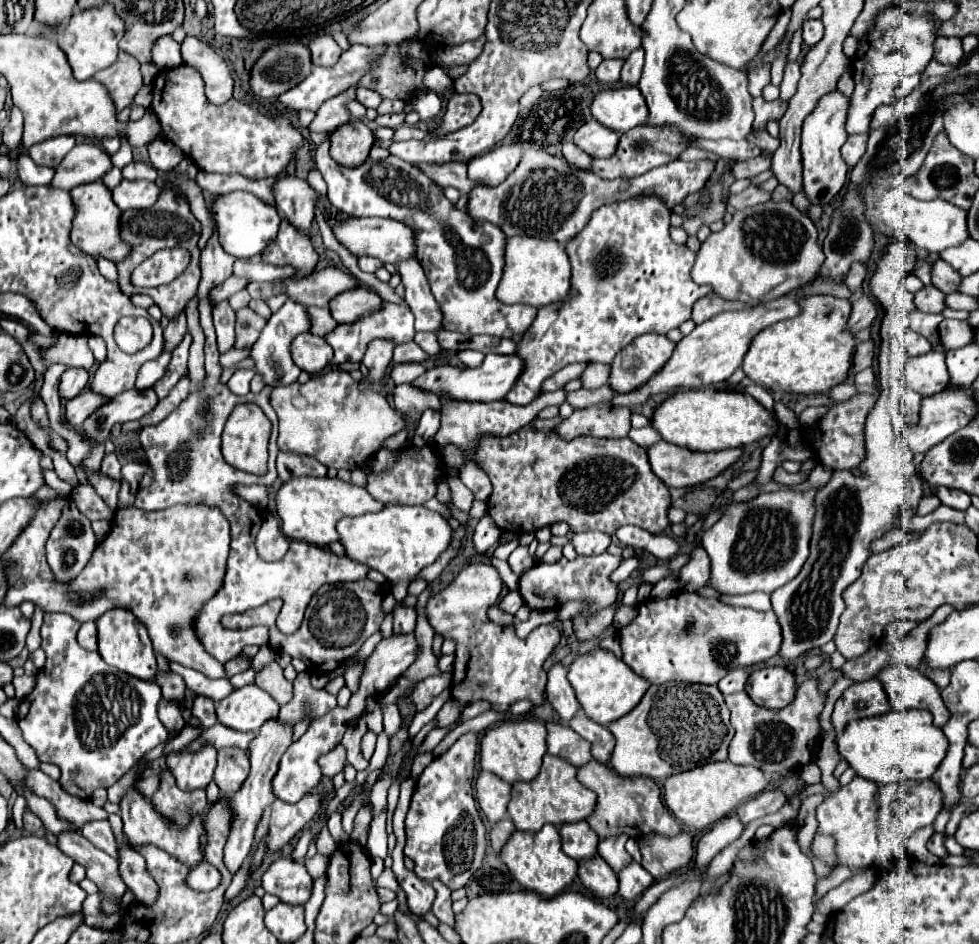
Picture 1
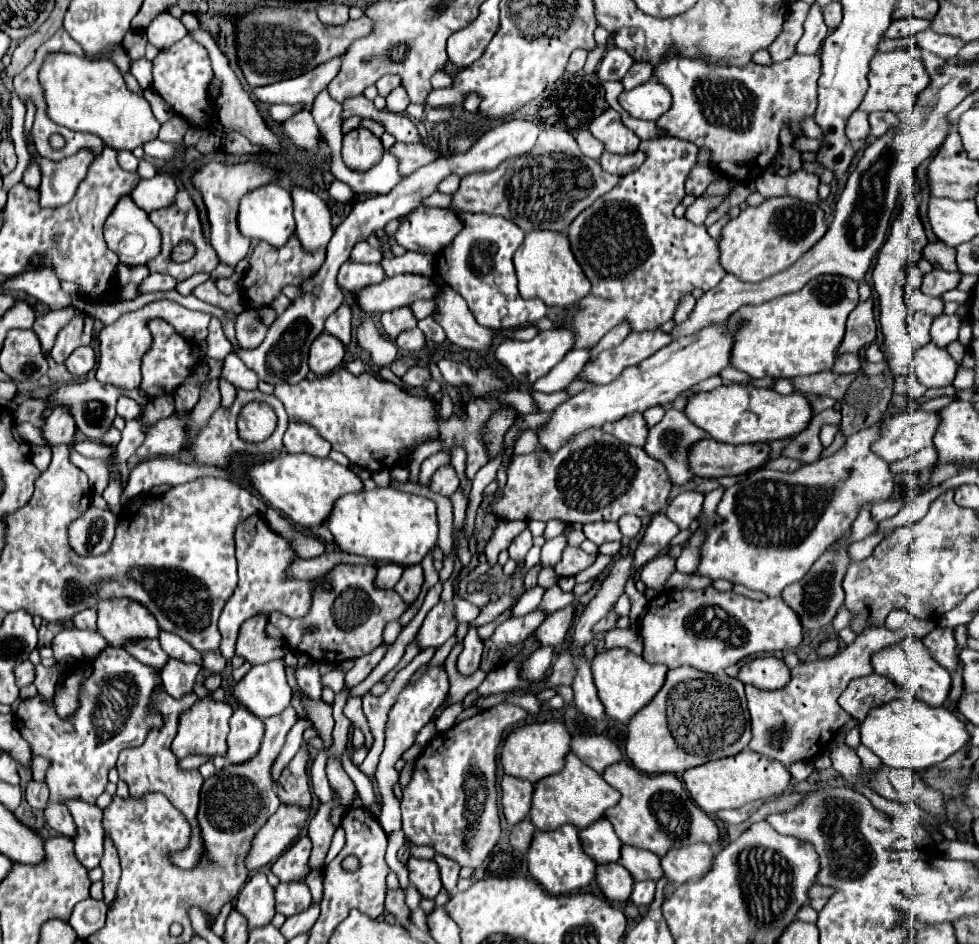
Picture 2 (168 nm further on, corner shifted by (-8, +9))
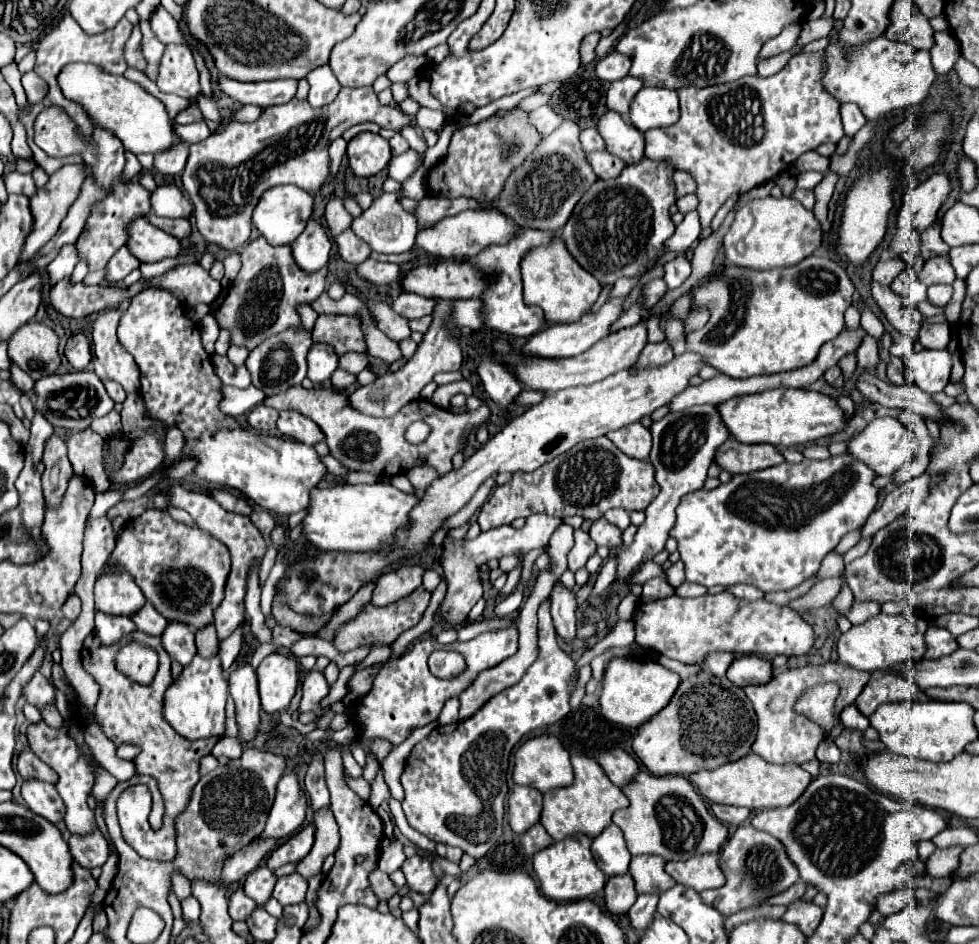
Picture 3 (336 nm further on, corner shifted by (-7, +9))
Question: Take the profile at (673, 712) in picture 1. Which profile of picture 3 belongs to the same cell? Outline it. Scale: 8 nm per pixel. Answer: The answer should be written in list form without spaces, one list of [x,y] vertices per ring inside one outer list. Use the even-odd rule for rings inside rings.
[[[701,670],[681,680],[669,704],[637,728],[633,752],[655,776],[689,776],[743,758],[755,740],[755,710],[743,688]]]

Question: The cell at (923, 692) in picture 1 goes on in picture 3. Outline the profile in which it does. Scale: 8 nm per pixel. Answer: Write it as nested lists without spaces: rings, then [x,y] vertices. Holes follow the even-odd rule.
[[[909,610],[899,616],[879,614],[875,618],[869,618],[865,626],[853,626],[849,632],[841,634],[837,642],[839,660],[857,670],[865,670],[871,674],[873,672],[889,674],[891,666],[905,664],[907,660],[917,660],[917,662],[923,660],[925,648],[927,648],[925,638],[923,638],[925,630],[927,630],[927,622]]]

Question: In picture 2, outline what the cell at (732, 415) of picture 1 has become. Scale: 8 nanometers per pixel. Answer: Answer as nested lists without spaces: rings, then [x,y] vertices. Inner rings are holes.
[[[724,384],[712,392],[700,392],[690,396],[686,404],[686,414],[688,418],[706,430],[714,440],[718,442],[728,442],[728,444],[746,444],[746,442],[774,442],[774,440],[784,440],[784,438],[794,438],[802,430],[808,428],[814,412],[810,402],[806,400],[804,394],[792,392],[790,396],[782,396],[774,392],[772,388],[754,388],[754,386],[744,386],[744,384]]]

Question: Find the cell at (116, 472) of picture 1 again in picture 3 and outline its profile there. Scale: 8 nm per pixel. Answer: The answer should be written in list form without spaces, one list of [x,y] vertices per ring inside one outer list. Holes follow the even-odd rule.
[[[113,410],[113,412],[109,412],[107,416],[93,420],[91,430],[97,432],[101,438],[109,438],[109,436],[121,434],[121,420],[119,420],[119,414]]]

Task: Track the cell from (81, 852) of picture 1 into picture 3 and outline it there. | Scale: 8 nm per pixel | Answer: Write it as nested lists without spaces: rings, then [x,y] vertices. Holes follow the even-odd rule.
[[[29,780],[23,784],[21,794],[23,794],[23,800],[27,802],[27,806],[35,814],[49,820],[51,824],[59,824],[65,818],[65,804],[53,784]]]

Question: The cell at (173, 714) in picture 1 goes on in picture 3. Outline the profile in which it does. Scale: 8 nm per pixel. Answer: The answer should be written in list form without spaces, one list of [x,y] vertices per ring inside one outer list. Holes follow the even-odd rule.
[[[169,624],[169,628],[165,630],[165,636],[161,636],[161,640],[163,640],[163,648],[171,656],[171,660],[179,662],[181,666],[187,666],[193,660],[193,656],[197,654],[193,636],[195,634],[187,624]]]

